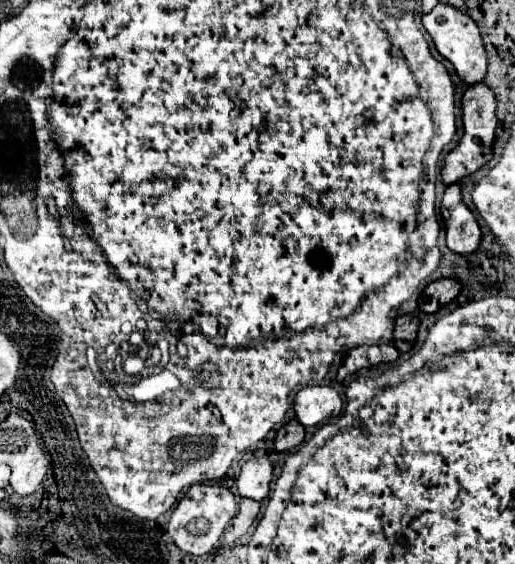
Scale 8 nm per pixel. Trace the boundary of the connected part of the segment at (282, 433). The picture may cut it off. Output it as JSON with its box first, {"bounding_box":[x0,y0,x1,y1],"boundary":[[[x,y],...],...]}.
{"bounding_box":[273,418,305,452],"boundary":[[[293,418],[289,420],[285,426],[281,426],[277,430],[277,436],[275,436],[275,444],[273,444],[273,450],[275,452],[285,452],[285,450],[291,450],[295,446],[299,446],[305,438],[305,428]]]}

